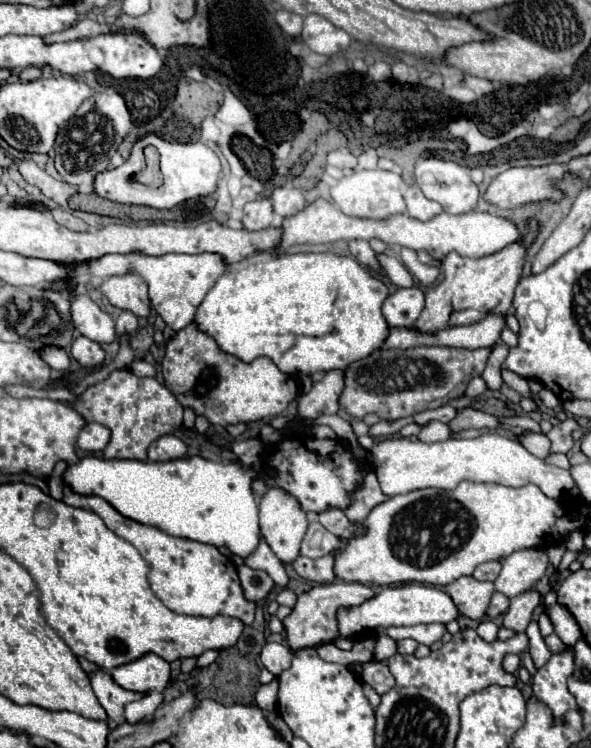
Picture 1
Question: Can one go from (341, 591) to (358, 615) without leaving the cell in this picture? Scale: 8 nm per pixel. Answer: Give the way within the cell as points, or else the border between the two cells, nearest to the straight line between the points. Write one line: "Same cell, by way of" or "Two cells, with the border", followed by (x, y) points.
Two cells, with the border (334, 641), (339, 636), (336, 618), (338, 608), (363, 604), (368, 598), (374, 596), (374, 588)

